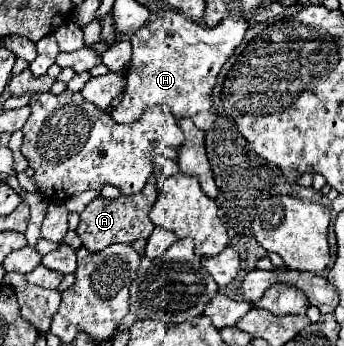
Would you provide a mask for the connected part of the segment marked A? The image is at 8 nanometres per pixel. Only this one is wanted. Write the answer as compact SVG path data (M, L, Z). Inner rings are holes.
M150 177L143 190L138 194L121 195L111 201L107 201L103 197L95 197L81 213L79 225L75 229L83 247L87 247L89 251L101 251L113 243L131 245L137 239L147 239L155 227L153 221L149 219L149 211L154 205L157 195L156 178Z

